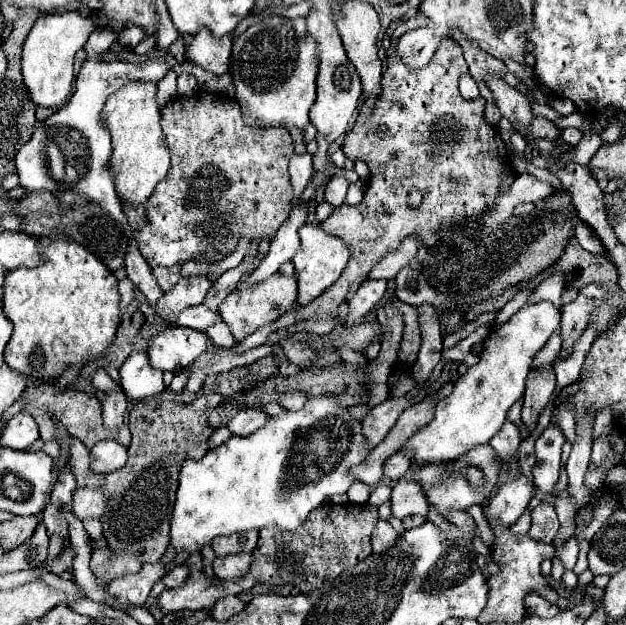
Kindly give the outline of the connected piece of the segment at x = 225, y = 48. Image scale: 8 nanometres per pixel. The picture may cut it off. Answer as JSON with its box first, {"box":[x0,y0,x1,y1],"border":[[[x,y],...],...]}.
{"box":[186,29,232,75],"border":[[[200,29],[192,43],[186,47],[186,57],[214,75],[224,75],[230,69],[232,37],[224,35],[220,39],[212,37],[208,29]]]}

